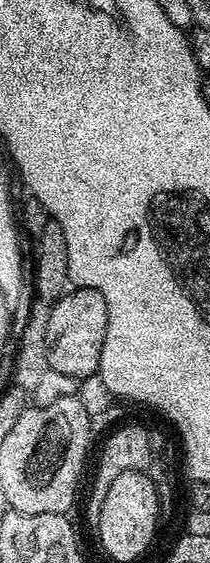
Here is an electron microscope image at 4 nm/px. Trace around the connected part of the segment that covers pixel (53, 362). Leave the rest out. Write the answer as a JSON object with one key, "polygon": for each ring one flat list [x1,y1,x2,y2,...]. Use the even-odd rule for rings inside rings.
{"polygon":[[74,288,62,295,57,302,49,307,50,315,46,318,46,358,49,369,64,372,64,376,72,376,79,380,97,375,100,364,100,352,106,339,106,325,108,324,108,304,104,296,95,290]]}

